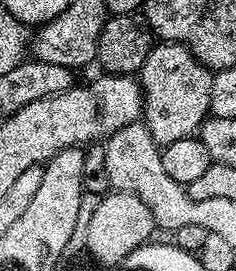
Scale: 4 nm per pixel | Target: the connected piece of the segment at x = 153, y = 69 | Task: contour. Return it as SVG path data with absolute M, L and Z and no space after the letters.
M154 43L139 73L143 93L143 123L159 146L194 135L210 115L213 72L200 64L184 44Z

